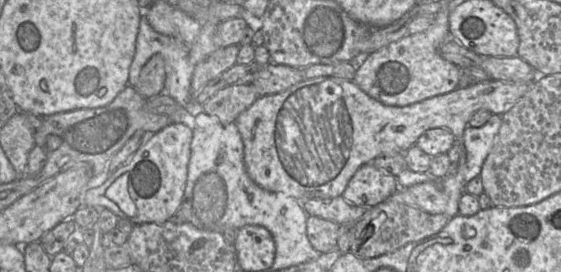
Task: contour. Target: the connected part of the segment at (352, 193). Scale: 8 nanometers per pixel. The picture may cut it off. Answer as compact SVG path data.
M369 163L357 170L342 196L355 206L373 208L390 199L399 189L397 177Z

